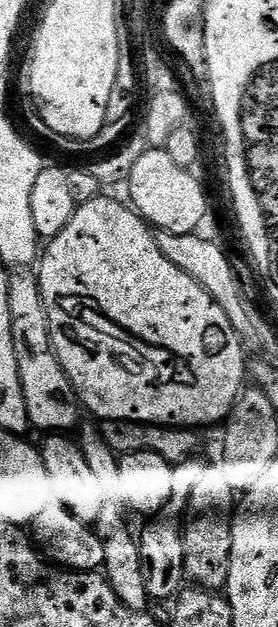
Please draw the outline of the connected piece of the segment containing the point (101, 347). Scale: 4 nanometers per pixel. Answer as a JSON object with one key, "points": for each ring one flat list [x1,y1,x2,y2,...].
{"points":[[106,194,91,197,89,202,76,207,73,218,69,218,69,226,65,226,65,230,61,230,61,234,57,234,52,240,46,241,42,249,37,275,57,358,67,371,75,393,79,395,80,405,86,411,88,408,93,415,99,416,95,418,100,421,131,420,135,424,166,424,173,428,192,430,203,430,206,424,222,425,235,409,235,403,239,401,245,387,243,379,248,379,249,376,249,356,243,353,244,341,239,331,229,322,225,310,217,306,215,299,189,274,185,274,185,270,165,258,161,246,155,240,152,225,148,224,134,207,124,204,119,200,110,200]]}

